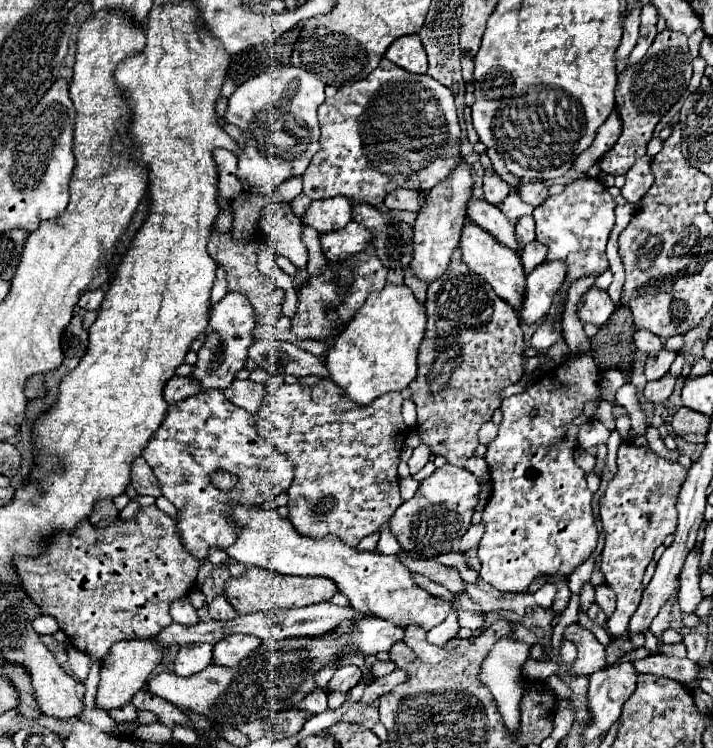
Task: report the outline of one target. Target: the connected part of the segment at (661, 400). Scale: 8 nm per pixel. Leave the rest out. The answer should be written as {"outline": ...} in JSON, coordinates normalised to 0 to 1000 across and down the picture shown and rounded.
{"outline":[[[934,500],[934,503],[926,505],[926,508],[909,511],[906,519],[903,519],[903,532],[906,532],[906,537],[912,537],[912,540],[917,540],[917,543],[934,540],[937,529],[940,529],[942,521],[945,521],[945,511],[948,511],[948,505],[945,505],[942,500]]]}

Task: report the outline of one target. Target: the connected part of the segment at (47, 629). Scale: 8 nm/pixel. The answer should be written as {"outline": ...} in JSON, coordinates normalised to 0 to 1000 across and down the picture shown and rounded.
{"outline":[[[56,824],[56,826],[50,826],[45,832],[45,837],[48,837],[48,842],[53,848],[76,848],[79,842],[84,842],[81,834],[79,834],[79,829],[73,824]]]}

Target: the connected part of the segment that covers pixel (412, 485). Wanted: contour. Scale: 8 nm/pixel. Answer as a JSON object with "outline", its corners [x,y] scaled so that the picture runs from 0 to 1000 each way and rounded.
{"outline":[[[578,636],[564,639],[564,642],[561,642],[561,658],[564,658],[564,666],[567,666],[567,668],[575,668],[575,666],[583,660],[586,650],[589,650],[589,647],[586,647]]]}

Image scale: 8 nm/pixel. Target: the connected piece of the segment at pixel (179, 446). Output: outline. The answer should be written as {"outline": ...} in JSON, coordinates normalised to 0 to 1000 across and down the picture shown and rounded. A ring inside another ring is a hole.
{"outline":[[[289,521],[275,529],[266,529],[261,535],[252,535],[238,543],[227,570],[216,578],[205,599],[199,602],[199,612],[208,618],[208,623],[216,628],[216,636],[222,639],[227,663],[233,663],[250,682],[247,687],[247,706],[255,727],[261,735],[286,754],[292,749],[292,741],[297,733],[317,735],[334,722],[337,703],[325,693],[325,679],[328,674],[342,674],[342,676],[367,676],[373,668],[381,668],[387,660],[401,658],[410,636],[412,636],[412,623],[373,591],[362,580],[359,572],[359,559],[356,553],[328,543],[323,535],[317,535],[311,521]],[[303,628],[317,628],[328,631],[334,636],[334,650],[325,658],[309,658],[306,652],[297,650],[295,634]]]}

